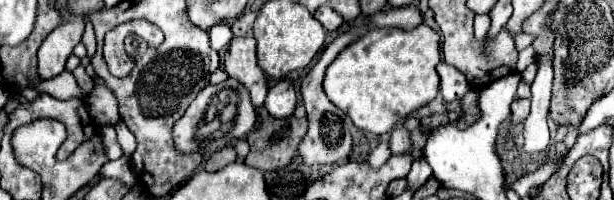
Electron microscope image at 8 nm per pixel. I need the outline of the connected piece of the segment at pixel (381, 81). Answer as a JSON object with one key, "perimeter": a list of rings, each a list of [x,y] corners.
{"perimeter":[[[419,24],[415,30],[405,32],[401,28],[371,28],[365,36],[357,38],[353,44],[341,50],[335,62],[327,68],[325,74],[325,94],[329,100],[339,106],[351,122],[367,132],[385,134],[397,122],[405,120],[421,106],[427,106],[439,92],[439,75],[437,64],[441,62],[439,56],[439,34],[429,28],[427,24]]]}

